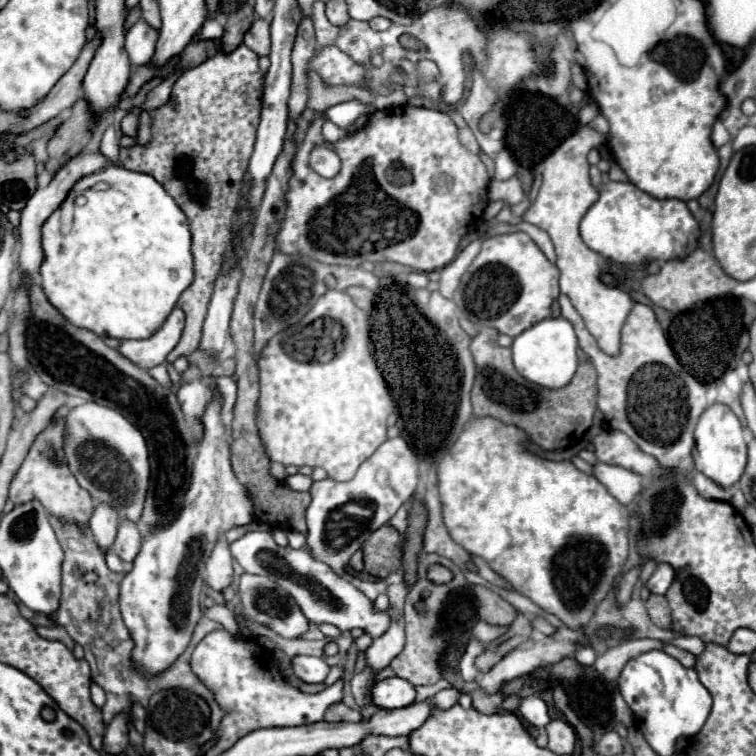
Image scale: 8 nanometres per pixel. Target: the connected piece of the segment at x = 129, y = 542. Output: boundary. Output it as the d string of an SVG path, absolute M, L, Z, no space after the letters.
M123 521L119 525L119 531L117 531L117 539L115 539L115 545L113 545L113 553L125 561L125 563L131 563L137 553L141 549L141 531L137 525L131 525L131 521Z

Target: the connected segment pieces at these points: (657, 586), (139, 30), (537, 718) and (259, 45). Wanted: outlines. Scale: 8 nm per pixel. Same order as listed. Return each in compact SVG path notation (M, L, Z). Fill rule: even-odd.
M659 563L657 569L655 569L655 573L651 575L647 587L649 587L651 593L663 595L671 587L673 579L675 579L675 569L669 563Z
M137 21L125 35L125 51L129 53L131 67L139 67L149 63L155 53L155 41L159 33L149 27L145 21Z
M525 695L521 697L521 705L519 705L519 713L531 723L535 725L537 729L543 729L547 725L549 719L549 713L547 713L547 705L541 697L537 695Z
M257 17L251 25L251 29L245 33L243 43L255 51L257 55L269 55L271 51L271 41L269 41L269 29L271 29L271 19L261 19Z

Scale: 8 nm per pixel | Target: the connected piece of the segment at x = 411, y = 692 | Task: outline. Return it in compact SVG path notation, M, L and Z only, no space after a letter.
M401 677L377 681L373 687L373 703L379 705L381 709L407 707L413 701L415 701L415 687Z

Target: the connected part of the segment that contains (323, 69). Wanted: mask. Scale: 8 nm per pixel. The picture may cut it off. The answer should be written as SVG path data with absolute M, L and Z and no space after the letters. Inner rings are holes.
M327 45L319 49L309 67L321 77L325 85L353 85L353 87L367 87L365 81L365 65L355 63L347 53L343 53L337 45Z

